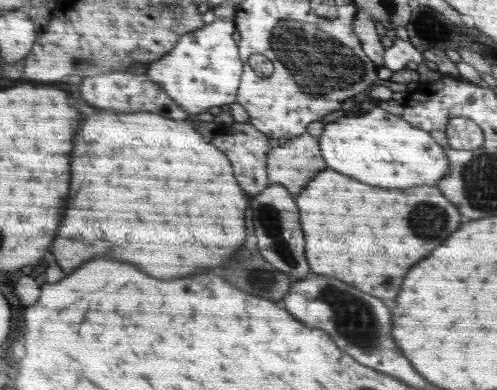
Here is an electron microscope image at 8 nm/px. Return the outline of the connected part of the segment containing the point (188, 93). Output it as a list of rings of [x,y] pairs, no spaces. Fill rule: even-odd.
[[[231,19],[217,20],[200,28],[198,31],[187,33],[179,39],[178,44],[161,59],[152,62],[146,75],[150,80],[157,81],[182,108],[191,116],[197,116],[211,106],[233,104],[235,94],[244,70],[242,60],[237,54],[237,44],[231,36],[237,26]],[[229,94],[233,94],[229,102]]]

